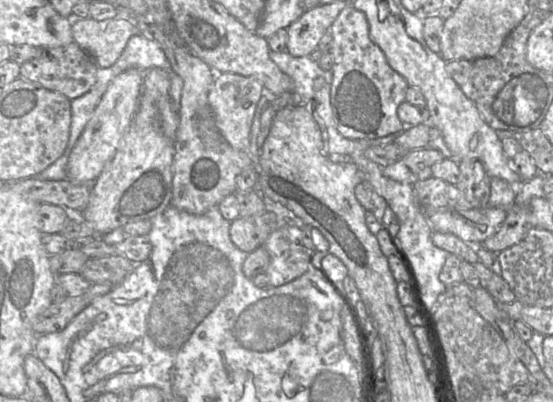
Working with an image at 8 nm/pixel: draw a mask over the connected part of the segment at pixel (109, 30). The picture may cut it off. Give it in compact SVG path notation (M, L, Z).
M84 18L72 23L76 42L95 61L98 67L109 68L120 57L128 40L142 34L144 18L114 18L97 21Z

